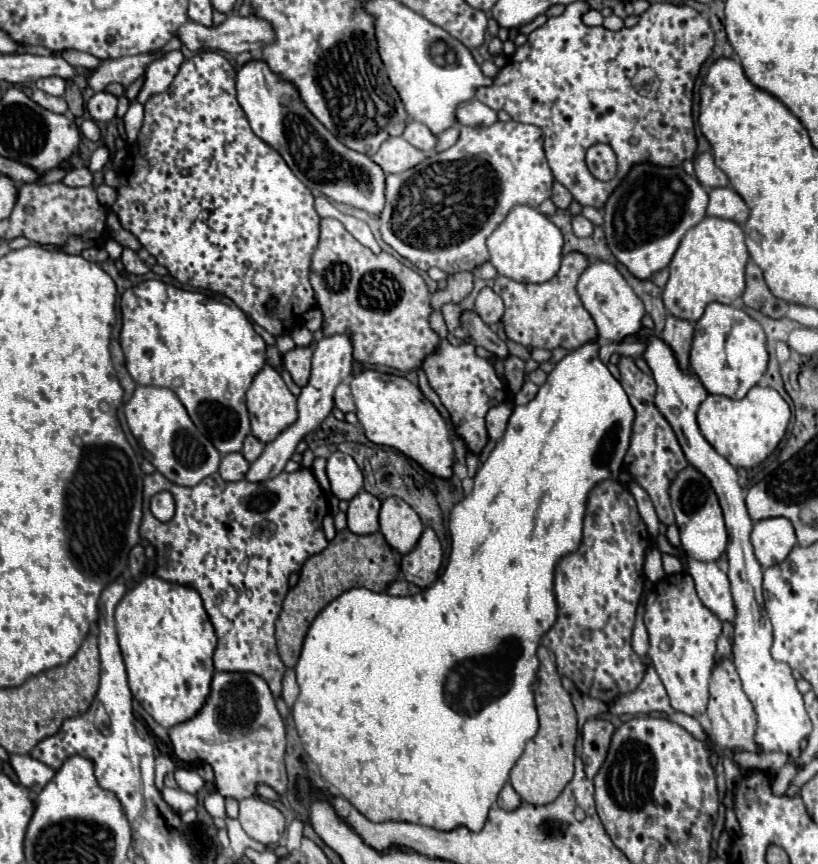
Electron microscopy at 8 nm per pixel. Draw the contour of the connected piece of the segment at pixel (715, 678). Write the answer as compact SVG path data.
M722 660L714 666L712 676L710 676L710 700L706 708L706 716L710 718L712 724L712 738L716 746L728 748L734 752L756 752L760 754L760 748L756 748L754 742L754 732L756 732L756 712L752 708L752 702L748 700L746 692L742 690L738 672L734 668L732 660Z

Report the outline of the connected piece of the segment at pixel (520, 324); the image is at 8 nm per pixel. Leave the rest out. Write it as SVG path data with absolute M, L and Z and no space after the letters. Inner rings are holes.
M568 252L562 256L560 272L544 284L526 284L498 276L494 280L494 292L504 300L506 306L502 326L508 340L514 340L522 346L548 350L560 346L566 350L576 350L580 348L580 344L588 344L588 340L598 340L596 324L588 310L582 306L582 300L576 292L576 282L584 268L588 268L588 264L588 256L580 252Z

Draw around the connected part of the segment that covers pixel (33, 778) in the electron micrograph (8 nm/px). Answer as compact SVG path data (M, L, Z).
M12 754L12 756L10 756L10 766L14 768L20 784L30 790L30 796L32 796L32 798L34 798L34 796L44 788L44 784L48 784L48 780L52 780L52 776L54 776L54 770L52 770L50 766L42 764L40 760L34 760L34 758L28 756L28 754L24 754L24 756Z

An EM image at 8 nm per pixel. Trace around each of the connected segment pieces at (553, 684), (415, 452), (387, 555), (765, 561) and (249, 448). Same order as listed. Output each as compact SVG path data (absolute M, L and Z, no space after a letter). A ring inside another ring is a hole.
M540 646L536 654L540 660L540 672L538 672L540 684L534 694L536 694L540 728L538 734L532 740L528 740L522 756L510 770L510 782L514 790L522 796L522 800L540 806L552 802L574 776L574 742L578 736L578 728L572 698L564 690L560 674L556 672L556 658L544 646Z
M364 370L356 374L350 382L352 396L356 402L356 416L364 426L366 438L374 444L390 446L400 450L404 456L418 462L426 472L438 478L452 476L454 448L450 442L448 426L432 402L404 376L378 374L374 370Z
M350 530L336 532L334 540L330 540L328 548L324 552L318 552L310 556L304 562L304 568L300 572L298 584L288 592L282 612L276 620L276 642L278 652L286 668L294 668L302 650L304 636L316 618L316 614L328 606L334 598L338 598L342 592L364 586L374 592L384 592L390 582L400 578L400 552L396 552L380 532L368 534L368 536L356 536Z
M764 518L754 522L752 530L752 546L762 568L770 568L782 562L796 544L794 526L788 518Z
M248 436L248 438L244 440L242 454L244 454L244 458L246 458L248 462L254 462L254 460L262 454L262 450L264 450L264 444L262 444L256 436Z

